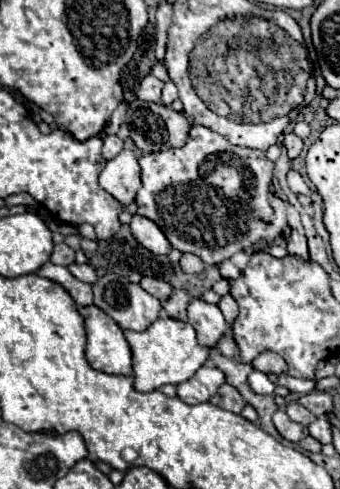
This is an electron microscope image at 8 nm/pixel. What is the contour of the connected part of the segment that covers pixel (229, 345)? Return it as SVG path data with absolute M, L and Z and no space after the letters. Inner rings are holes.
M224 335L216 347L226 357L235 357L238 353L238 348L232 335Z

